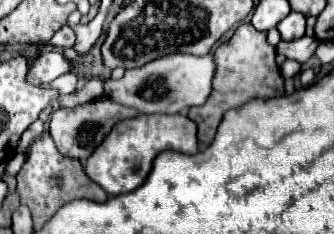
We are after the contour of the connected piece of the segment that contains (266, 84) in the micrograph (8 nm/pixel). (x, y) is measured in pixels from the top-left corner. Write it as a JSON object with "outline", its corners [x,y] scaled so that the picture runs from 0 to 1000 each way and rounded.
{"outline":[[[725,98],[707,124],[707,141],[641,218],[647,329],[635,346],[635,397],[611,449],[575,457],[563,474],[563,500],[593,534],[593,603],[605,620],[635,611],[635,594],[647,577],[647,543],[683,466],[719,457],[749,415],[796,423],[796,415],[820,415],[820,406],[850,406],[850,329],[844,329],[820,244],[826,244],[826,209],[814,192],[802,192],[796,141],[766,132],[749,98]]]}

